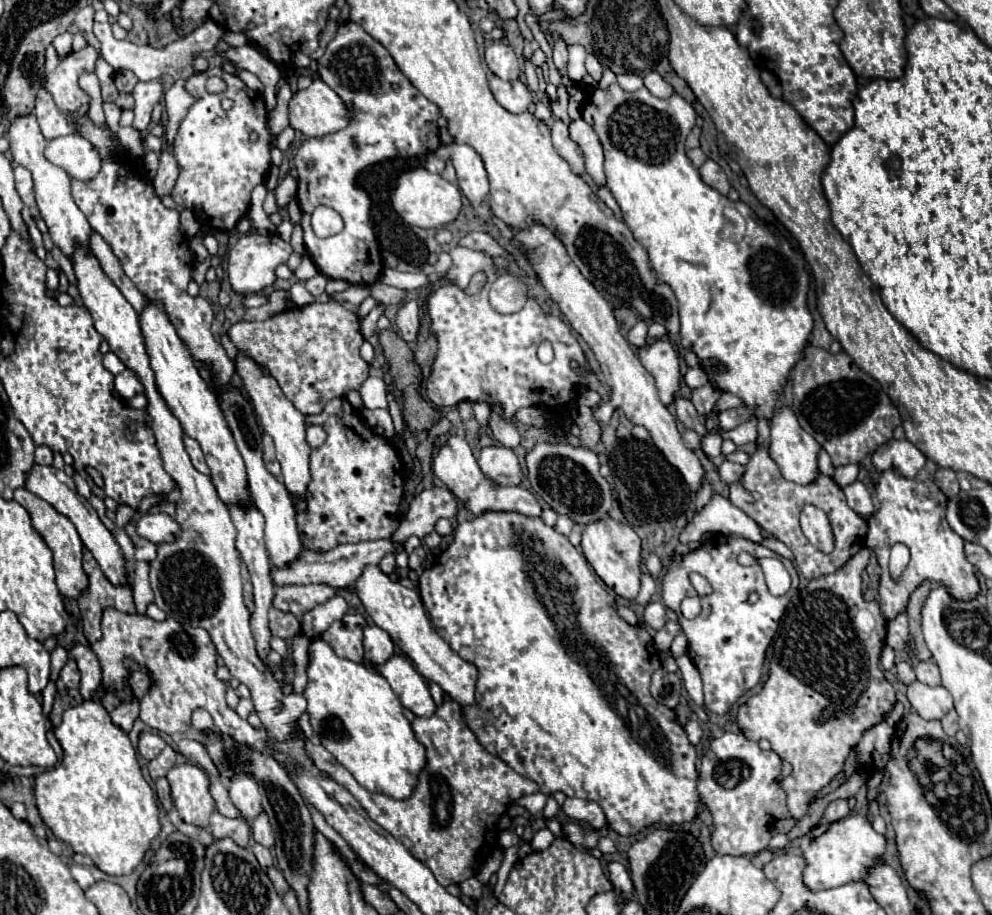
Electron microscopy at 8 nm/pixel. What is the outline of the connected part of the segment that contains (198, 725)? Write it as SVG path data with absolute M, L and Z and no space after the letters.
M195 710L193 712L193 728L203 730L203 728L213 728L211 714L207 710Z

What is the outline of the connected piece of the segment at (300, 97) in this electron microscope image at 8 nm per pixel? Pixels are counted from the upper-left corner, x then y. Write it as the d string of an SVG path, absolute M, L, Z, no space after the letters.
M313 80L307 90L295 92L289 102L289 126L307 138L339 132L349 122L351 110L323 80Z

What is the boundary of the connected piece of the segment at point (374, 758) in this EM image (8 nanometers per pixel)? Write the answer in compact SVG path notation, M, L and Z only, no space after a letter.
M317 638L309 644L309 656L311 656L309 670L307 670L309 684L305 690L305 698L307 698L307 712L311 716L311 726L315 732L319 732L321 744L369 792L383 792L395 800L407 800L417 784L417 774L413 774L409 768L425 766L427 756L425 756L423 744L419 740L415 740L411 722L403 716L403 706L401 706L399 698L395 696L395 692L391 690L389 682L381 674L377 674L361 664L339 658L331 650L331 646L327 646L321 638Z

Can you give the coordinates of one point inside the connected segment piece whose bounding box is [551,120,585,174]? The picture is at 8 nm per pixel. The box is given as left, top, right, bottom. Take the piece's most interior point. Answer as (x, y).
(563, 144)

